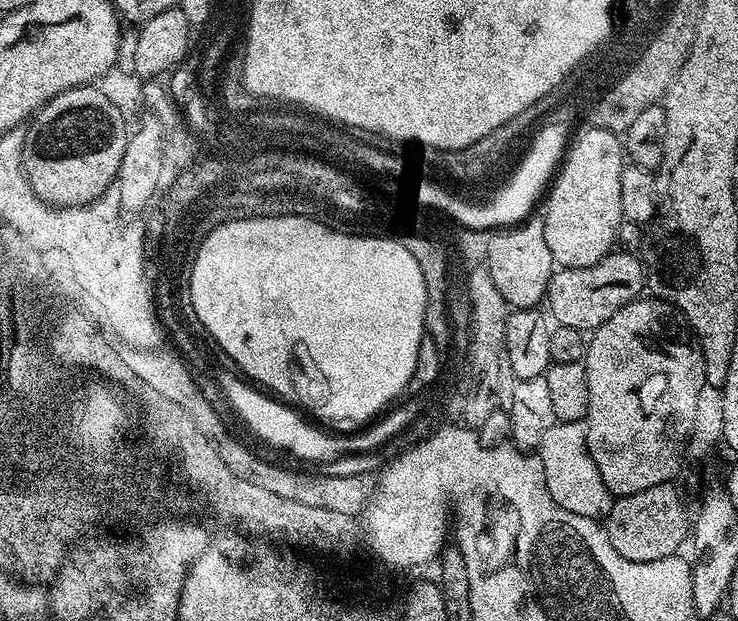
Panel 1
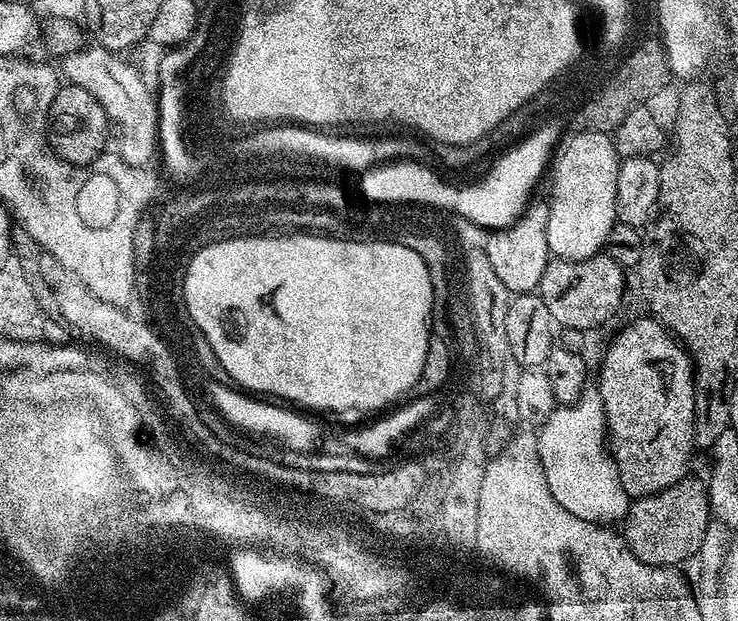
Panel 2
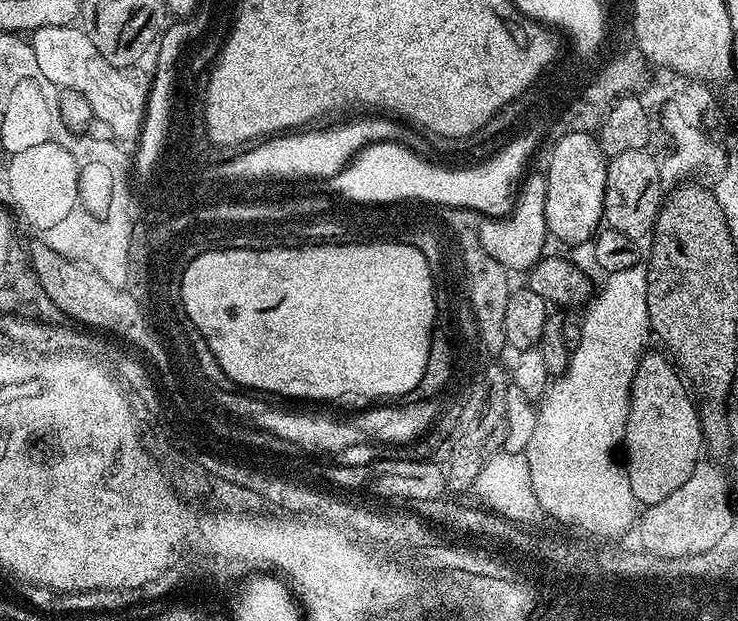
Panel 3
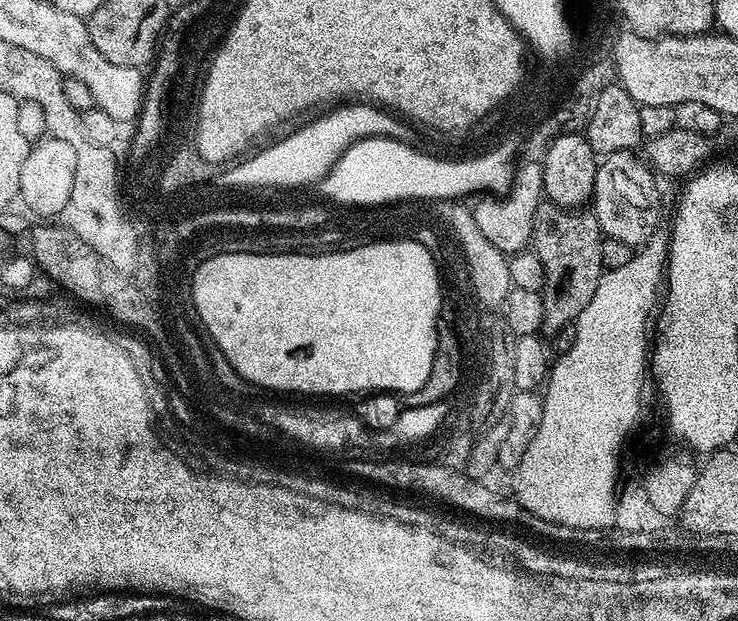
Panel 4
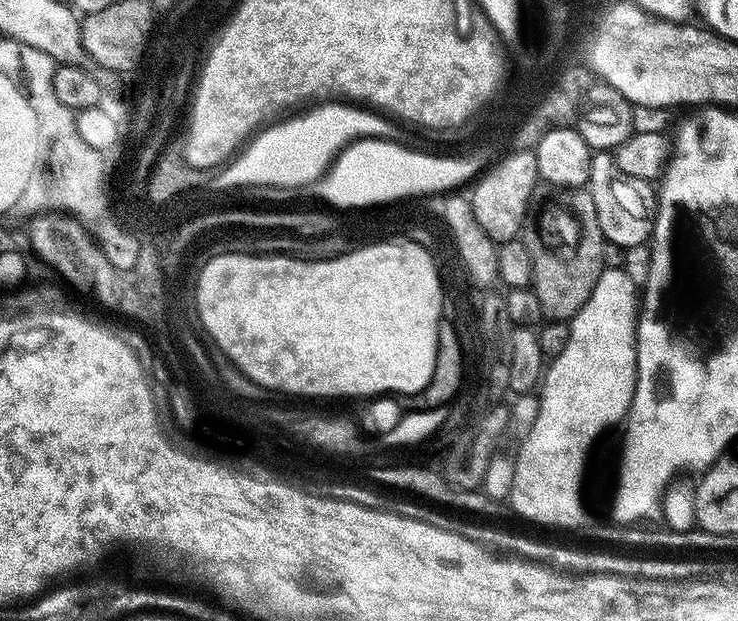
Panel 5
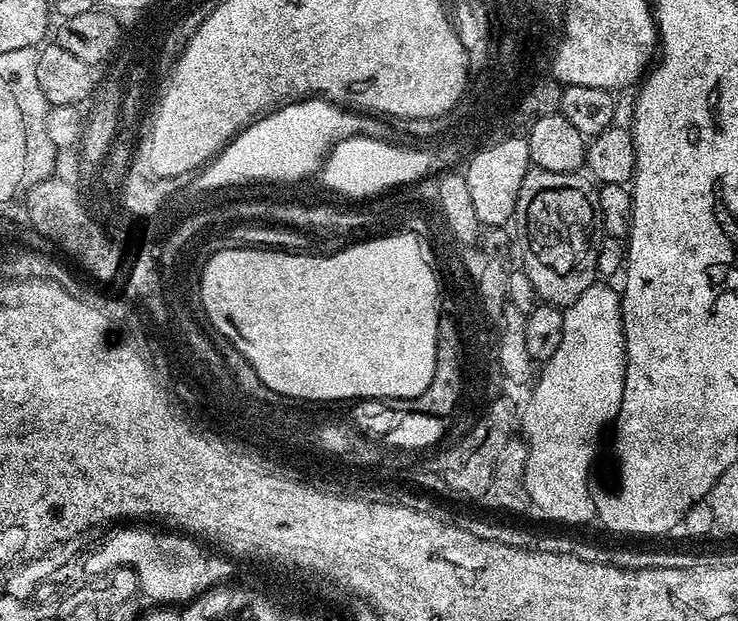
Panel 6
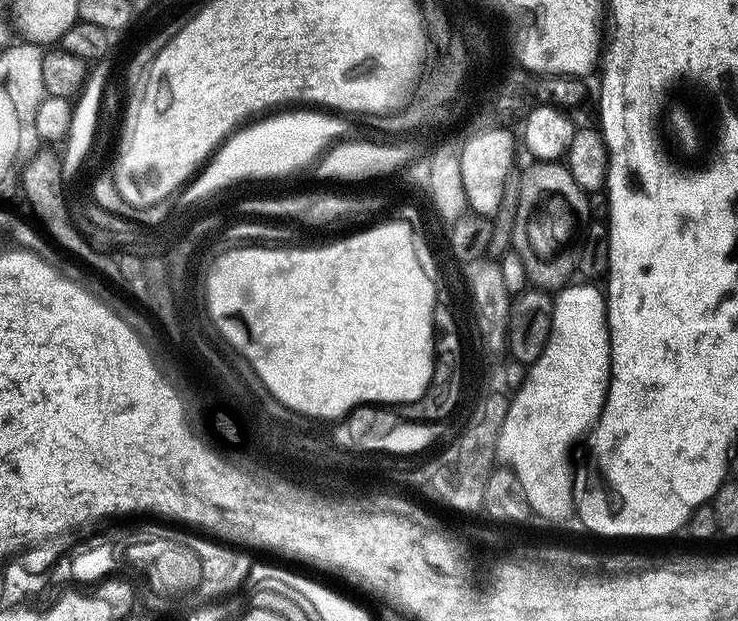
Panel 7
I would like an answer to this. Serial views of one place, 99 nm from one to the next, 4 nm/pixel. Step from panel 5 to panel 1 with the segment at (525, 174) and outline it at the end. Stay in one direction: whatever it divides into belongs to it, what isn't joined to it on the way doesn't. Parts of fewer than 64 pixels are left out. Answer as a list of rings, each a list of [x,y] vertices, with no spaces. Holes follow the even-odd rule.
[[[528,218],[507,230],[500,230],[488,244],[488,268],[498,294],[513,309],[536,308],[547,297],[548,283],[554,271],[550,249],[543,237],[543,219]]]

